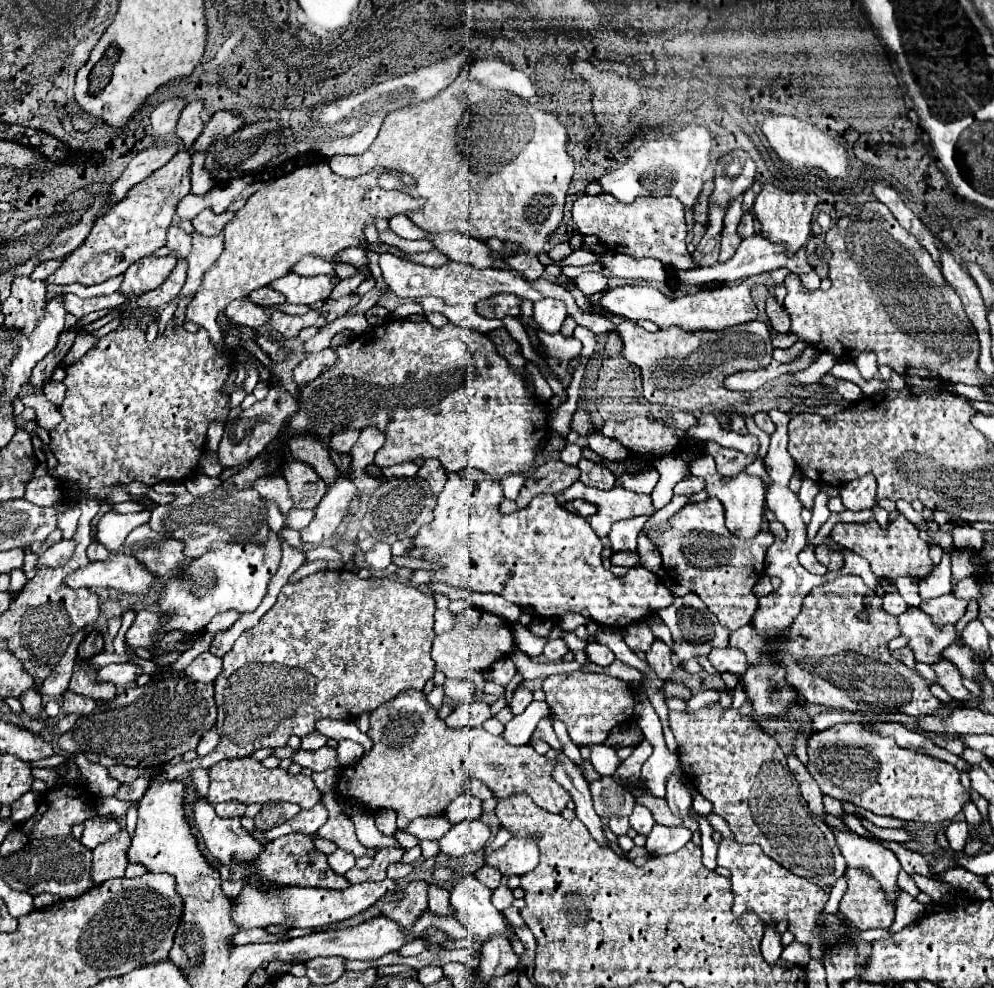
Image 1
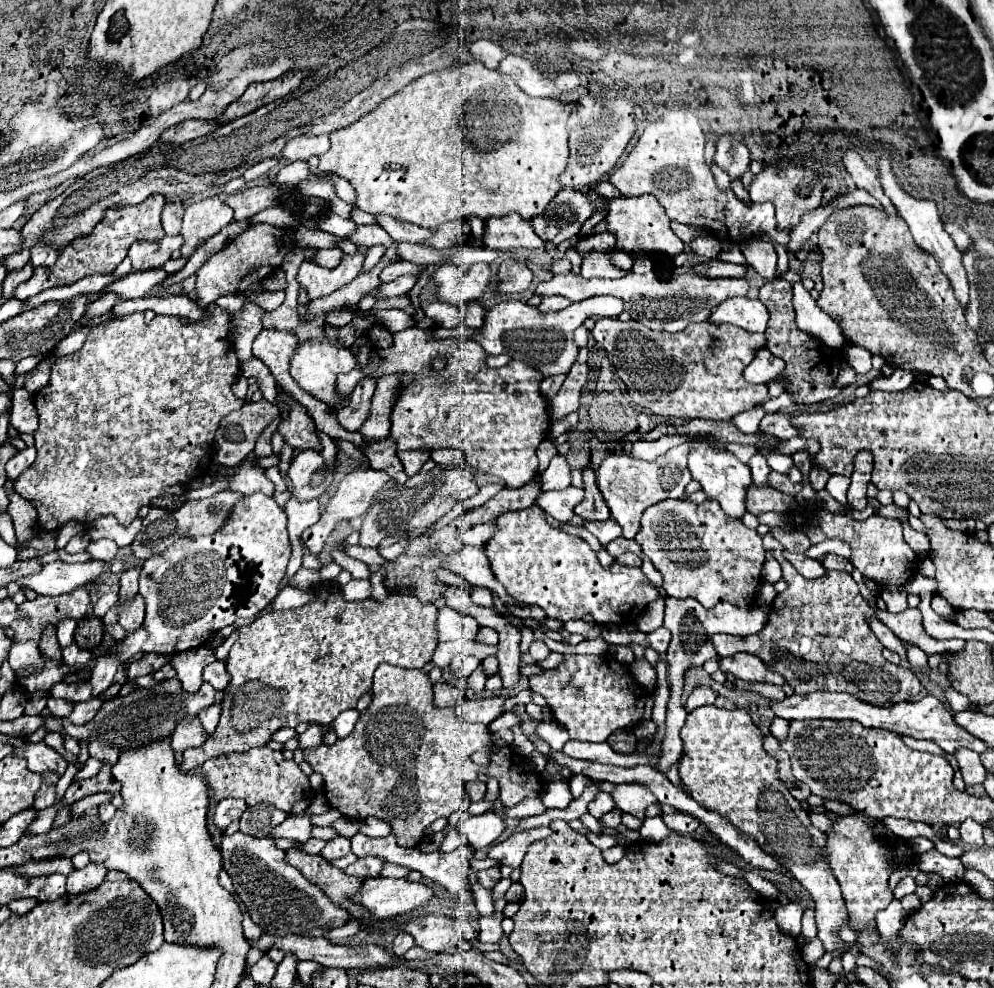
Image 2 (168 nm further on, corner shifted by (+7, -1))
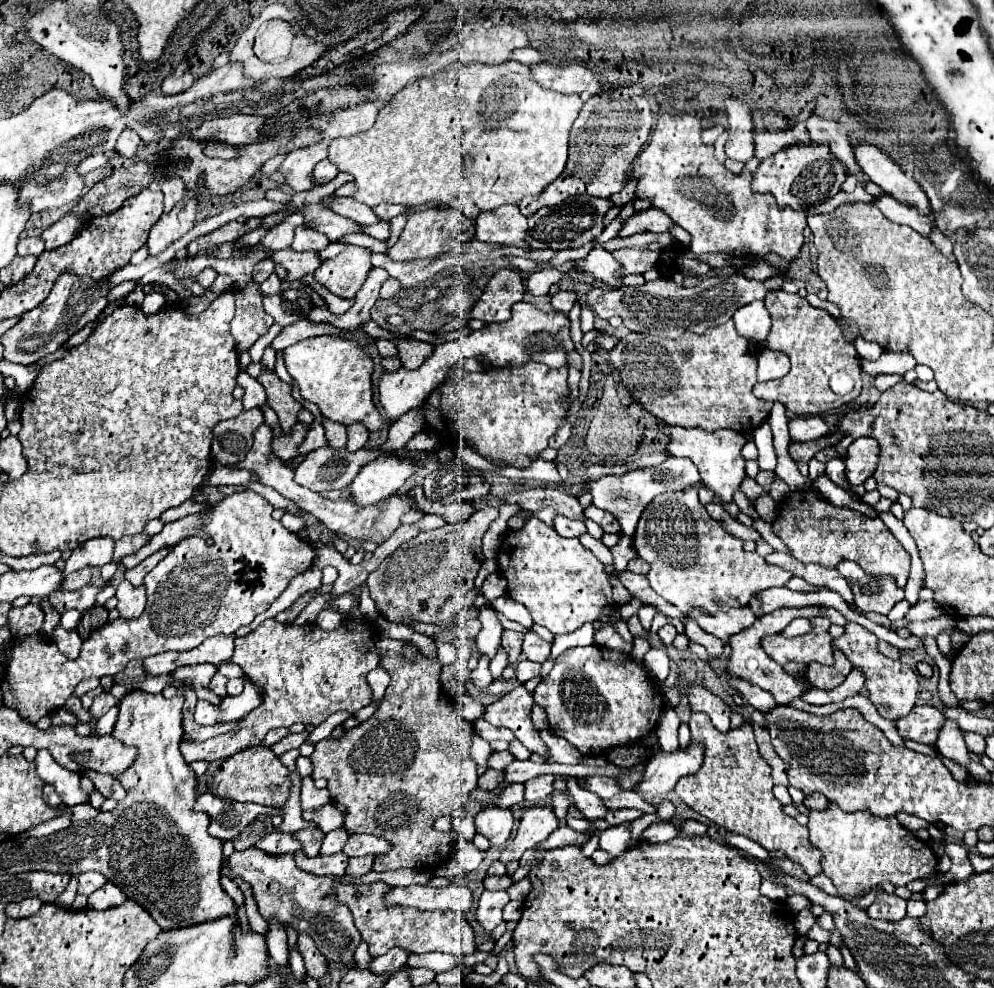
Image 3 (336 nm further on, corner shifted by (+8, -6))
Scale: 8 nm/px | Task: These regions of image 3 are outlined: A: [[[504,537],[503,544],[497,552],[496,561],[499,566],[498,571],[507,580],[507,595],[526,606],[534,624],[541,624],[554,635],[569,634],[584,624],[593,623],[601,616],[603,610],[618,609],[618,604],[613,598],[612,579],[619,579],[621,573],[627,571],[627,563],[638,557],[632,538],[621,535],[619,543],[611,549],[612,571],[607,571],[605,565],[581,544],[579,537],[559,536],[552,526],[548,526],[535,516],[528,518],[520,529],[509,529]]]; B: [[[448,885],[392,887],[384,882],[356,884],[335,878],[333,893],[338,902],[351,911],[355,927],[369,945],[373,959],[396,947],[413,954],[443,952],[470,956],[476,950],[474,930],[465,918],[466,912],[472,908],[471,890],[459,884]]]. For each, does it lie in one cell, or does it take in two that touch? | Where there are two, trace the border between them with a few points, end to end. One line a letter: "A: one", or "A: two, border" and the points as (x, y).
A: one
B: two, border (391, 886), (383, 896), (383, 903), (386, 906), (452, 910), (464, 914)

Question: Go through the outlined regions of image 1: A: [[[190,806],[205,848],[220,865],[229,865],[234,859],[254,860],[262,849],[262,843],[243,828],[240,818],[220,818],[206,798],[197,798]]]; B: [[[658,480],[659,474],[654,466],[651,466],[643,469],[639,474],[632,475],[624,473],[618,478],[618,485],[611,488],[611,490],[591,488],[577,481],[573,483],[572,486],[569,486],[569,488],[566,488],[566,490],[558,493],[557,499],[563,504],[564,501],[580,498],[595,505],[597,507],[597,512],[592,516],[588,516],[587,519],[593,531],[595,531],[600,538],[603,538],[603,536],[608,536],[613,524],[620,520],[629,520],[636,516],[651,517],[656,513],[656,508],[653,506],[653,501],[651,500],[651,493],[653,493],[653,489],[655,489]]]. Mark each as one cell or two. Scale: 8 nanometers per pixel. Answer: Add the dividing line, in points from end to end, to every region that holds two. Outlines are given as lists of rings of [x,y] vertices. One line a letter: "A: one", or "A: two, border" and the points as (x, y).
A: one
B: two, border (618, 485), (620, 484), (626, 489), (637, 493), (650, 495)

